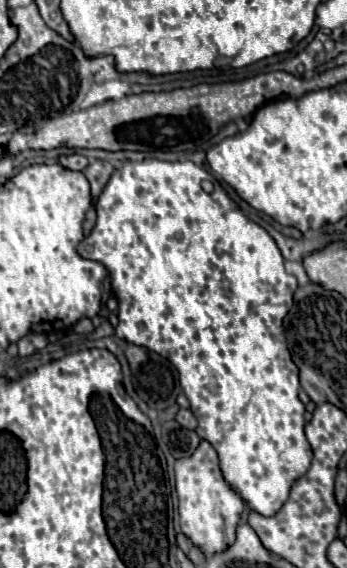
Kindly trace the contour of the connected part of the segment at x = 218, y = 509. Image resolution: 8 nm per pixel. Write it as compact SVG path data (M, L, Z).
M201 440L191 458L175 460L175 488L179 494L179 522L183 534L195 542L203 552L221 552L235 542L235 528L243 512L243 500L235 494L233 486L227 486L219 470L215 448Z

